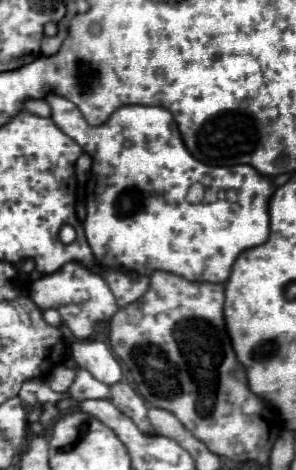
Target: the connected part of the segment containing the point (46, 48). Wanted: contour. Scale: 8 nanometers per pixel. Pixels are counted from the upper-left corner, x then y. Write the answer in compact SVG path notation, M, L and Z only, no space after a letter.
M45 36L43 42L41 42L41 54L43 56L53 56L59 50L59 46L61 46L61 38L59 36L53 36L53 38Z

